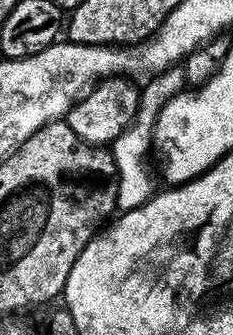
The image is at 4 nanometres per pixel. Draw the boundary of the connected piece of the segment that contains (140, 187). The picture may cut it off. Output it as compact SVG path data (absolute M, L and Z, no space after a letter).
M180 65L170 66L168 70L161 70L148 79L146 86L140 87L139 108L133 122L111 143L115 168L117 169L117 210L124 212L134 210L153 197L155 185L155 170L151 165L151 151L153 149L153 125L157 114L163 112L163 104L171 100L176 94L186 89L185 72Z

